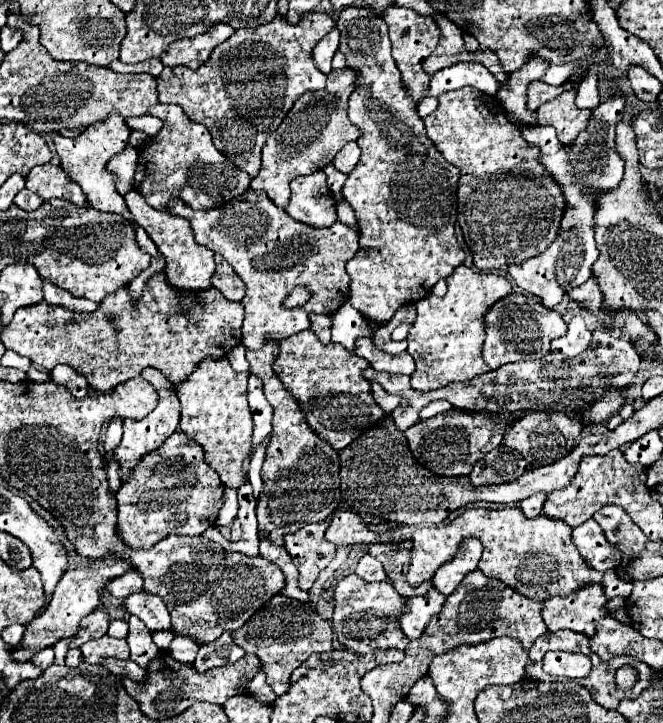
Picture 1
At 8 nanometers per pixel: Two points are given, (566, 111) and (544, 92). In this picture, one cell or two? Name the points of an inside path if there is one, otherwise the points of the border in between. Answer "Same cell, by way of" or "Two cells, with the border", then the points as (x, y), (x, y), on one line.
Two cells, with the border (536, 112), (541, 105), (548, 103), (557, 95), (577, 87)

